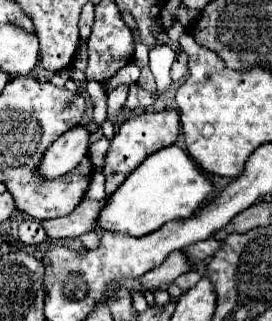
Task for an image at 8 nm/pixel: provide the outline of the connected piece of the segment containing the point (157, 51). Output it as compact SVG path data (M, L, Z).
M169 45L155 47L149 51L149 67L157 83L157 93L155 93L157 97L165 95L173 85L171 75L169 75L173 61L175 61L175 51Z

